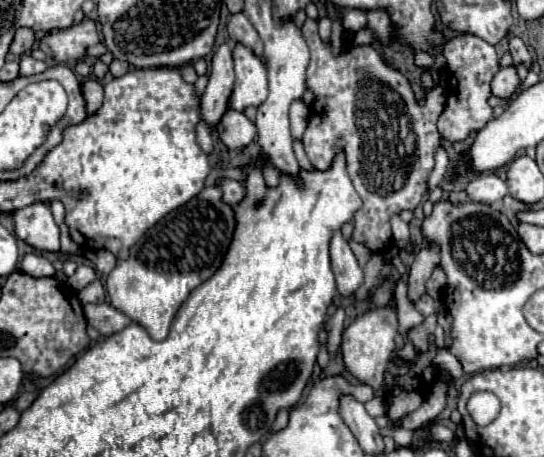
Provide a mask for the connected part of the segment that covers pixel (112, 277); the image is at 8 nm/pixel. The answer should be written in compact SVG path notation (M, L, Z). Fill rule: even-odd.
M205 187L191 201L153 225L131 247L127 261L117 261L117 267L107 277L107 295L111 305L145 327L155 341L165 339L179 305L195 287L205 283L221 267L233 241L235 225L235 211L223 201L221 187Z

